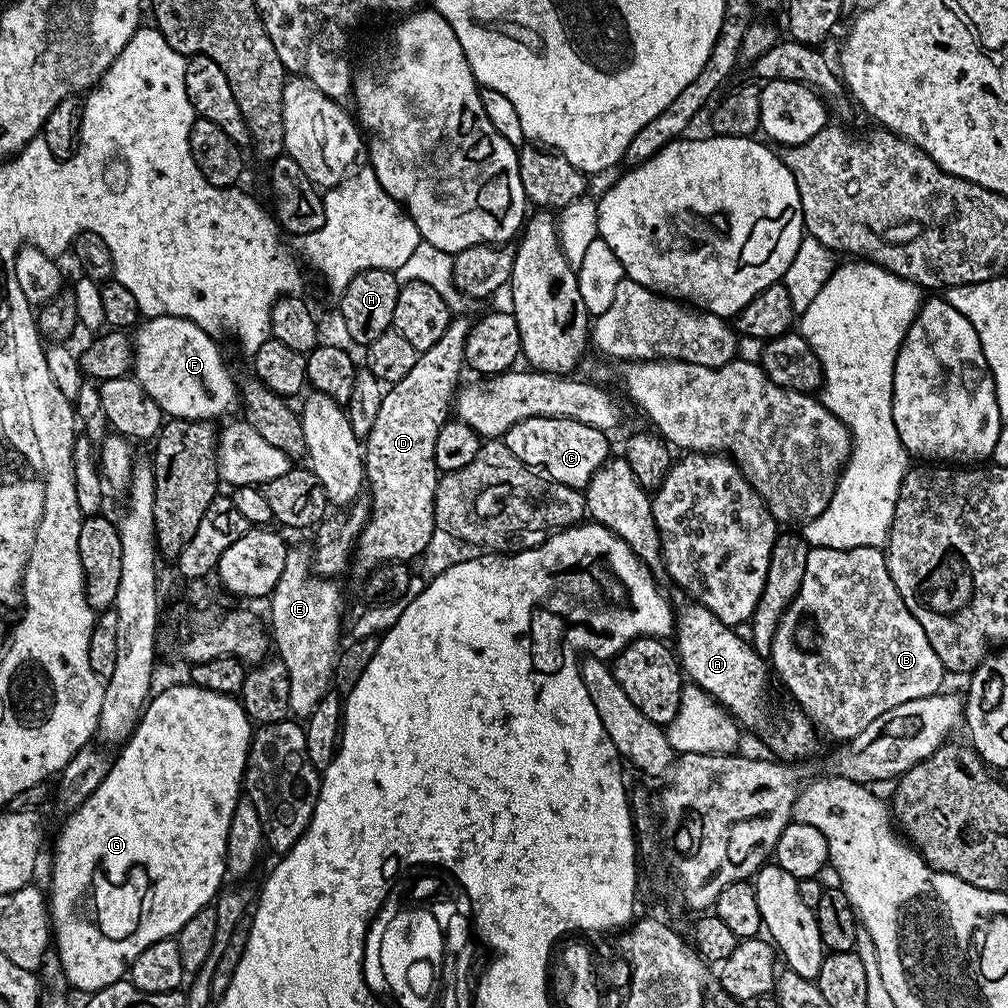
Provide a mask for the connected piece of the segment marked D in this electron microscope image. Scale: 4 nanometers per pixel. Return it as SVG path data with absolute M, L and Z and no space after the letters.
M460 314L453 318L442 333L442 338L430 346L430 350L419 353L414 362L414 370L406 374L396 384L385 391L382 406L378 406L378 415L374 417L374 427L363 441L364 479L367 495L372 495L372 504L368 508L368 521L360 531L354 551L350 557L351 571L356 571L363 578L380 567L381 564L393 562L412 562L419 552L428 548L432 535L437 535L434 518L434 498L438 483L438 469L434 462L434 442L438 439L438 430L450 418L450 409L454 404L454 393L457 391L456 379L460 371L465 371L464 351L470 320L467 315Z

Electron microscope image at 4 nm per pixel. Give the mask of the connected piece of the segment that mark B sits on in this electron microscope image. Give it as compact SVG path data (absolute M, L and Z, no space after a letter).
M870 546L809 549L802 584L779 620L770 660L775 675L777 672L784 679L793 698L801 704L797 705L823 735L825 732L836 740L832 742L852 740L862 734L878 714L886 714L886 710L894 710L894 706L902 706L902 702L932 696L945 687L946 669L938 654L934 654L926 630L918 626L918 618L914 618L906 602L902 602L890 578L885 553Z

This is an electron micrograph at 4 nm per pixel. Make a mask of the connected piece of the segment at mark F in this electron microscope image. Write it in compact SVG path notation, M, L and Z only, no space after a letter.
M154 316L145 319L143 323L135 329L134 332L134 379L144 387L146 394L150 394L150 398L154 398L154 402L158 402L158 406L163 410L165 417L174 420L210 420L219 421L219 416L224 416L233 407L238 404L238 384L234 379L232 381L232 372L228 369L228 364L224 361L224 356L220 353L220 348L215 344L213 333L203 332L194 322L190 322L186 318L178 318L177 316Z

